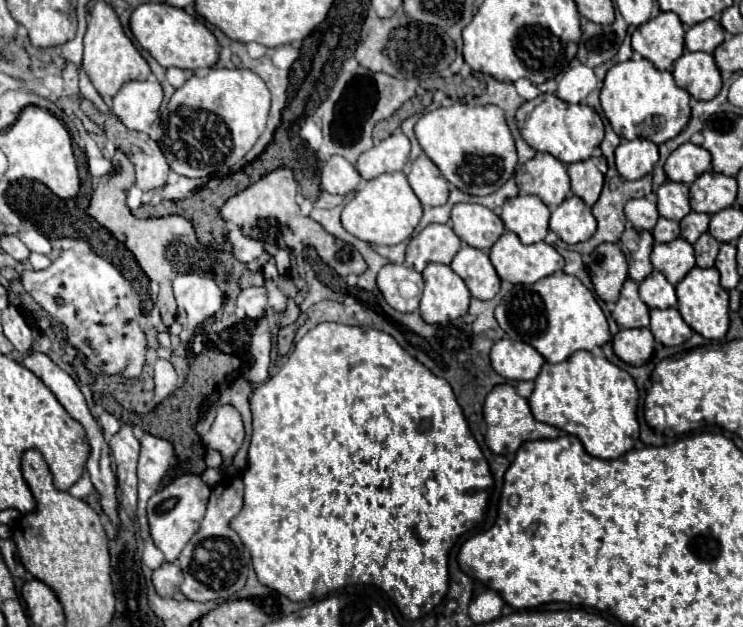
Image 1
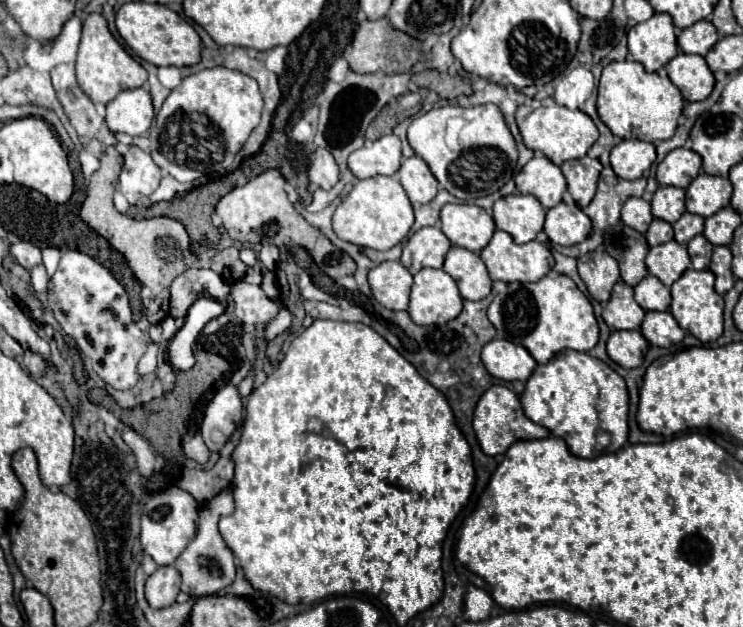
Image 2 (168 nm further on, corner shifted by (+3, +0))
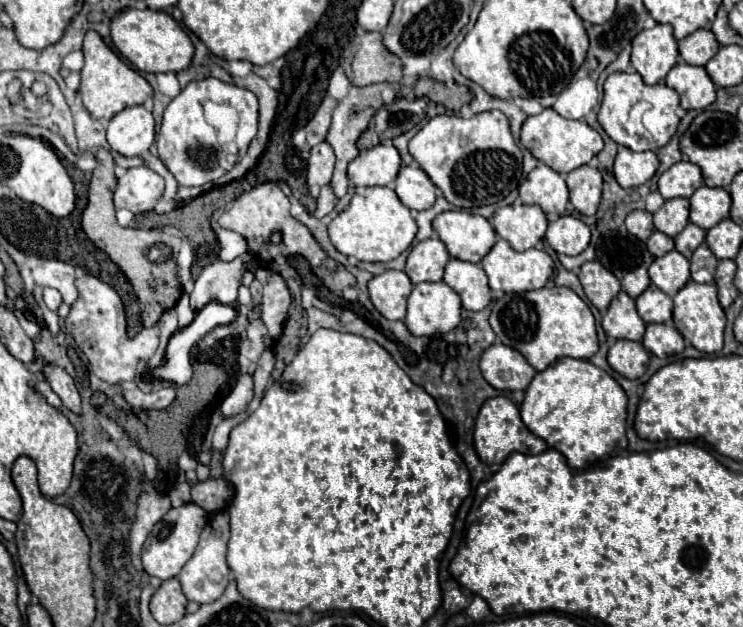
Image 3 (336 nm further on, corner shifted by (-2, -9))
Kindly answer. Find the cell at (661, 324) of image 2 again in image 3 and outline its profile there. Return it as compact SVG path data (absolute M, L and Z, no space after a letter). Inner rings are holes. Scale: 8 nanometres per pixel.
M647 324L645 336L643 336L643 346L655 356L667 358L673 354L681 354L685 348L685 342L675 326Z

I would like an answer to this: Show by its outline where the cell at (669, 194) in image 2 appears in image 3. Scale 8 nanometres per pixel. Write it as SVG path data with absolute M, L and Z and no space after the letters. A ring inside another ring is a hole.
M671 198L663 204L661 210L653 214L653 224L659 232L675 238L689 222L689 200L687 198Z

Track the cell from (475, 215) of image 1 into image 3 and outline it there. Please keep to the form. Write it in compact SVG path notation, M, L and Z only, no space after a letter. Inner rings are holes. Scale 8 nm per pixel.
M465 210L441 212L435 218L433 228L445 244L449 256L473 264L481 262L497 240L489 220Z

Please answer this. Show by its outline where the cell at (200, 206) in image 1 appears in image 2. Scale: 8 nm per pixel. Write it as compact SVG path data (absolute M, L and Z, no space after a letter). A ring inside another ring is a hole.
M238 169L238 171L230 173L230 175L226 175L224 179L218 179L218 181L212 181L212 183L206 183L206 185L202 185L202 187L192 189L192 191L190 191L186 197L182 197L182 199L154 203L154 205L150 205L150 207L136 207L136 205L132 205L132 207L128 209L128 215L134 217L134 219L160 217L160 215L178 219L178 221L186 227L186 231L188 231L188 235L190 235L190 239L192 239L192 249L194 249L196 253L202 253L202 251L214 249L214 247L220 243L220 231L212 225L212 211L214 211L216 203L220 201L220 197L224 197L226 193L230 193L236 185L244 185L246 181L248 181L248 179L246 179L246 177L242 175L242 171Z

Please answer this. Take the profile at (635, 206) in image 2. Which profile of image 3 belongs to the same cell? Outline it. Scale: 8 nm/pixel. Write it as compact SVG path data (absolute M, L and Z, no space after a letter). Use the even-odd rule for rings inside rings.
M635 210L625 218L625 226L635 238L645 242L653 232L653 218L647 210Z

